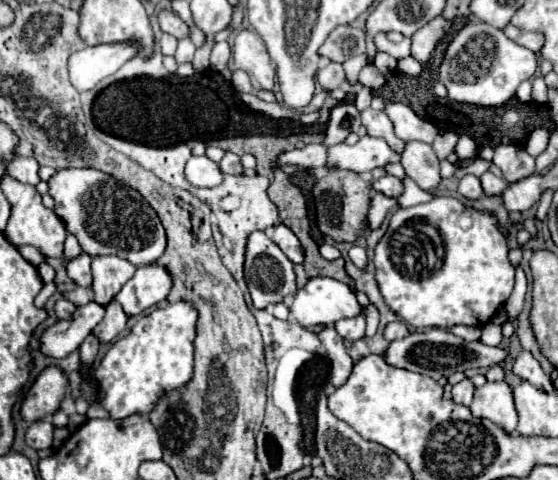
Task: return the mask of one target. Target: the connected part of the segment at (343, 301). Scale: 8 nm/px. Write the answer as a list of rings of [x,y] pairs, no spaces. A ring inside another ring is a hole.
[[[312,278],[294,294],[290,312],[298,324],[310,328],[332,326],[342,318],[356,318],[362,314],[362,306],[348,284],[332,278]]]

